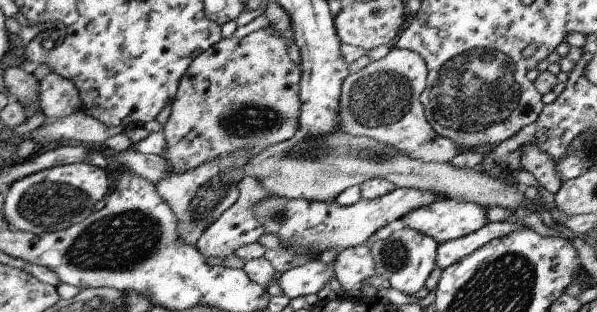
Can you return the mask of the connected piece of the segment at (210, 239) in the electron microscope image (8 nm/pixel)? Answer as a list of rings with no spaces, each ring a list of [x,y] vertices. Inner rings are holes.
[[[250,176],[240,178],[237,187],[239,188],[239,194],[236,201],[224,213],[221,213],[216,221],[207,226],[195,243],[195,248],[205,258],[218,257],[218,259],[223,259],[233,253],[240,245],[256,242],[256,239],[265,232],[253,215],[253,207],[270,194],[258,183],[258,180]]]

